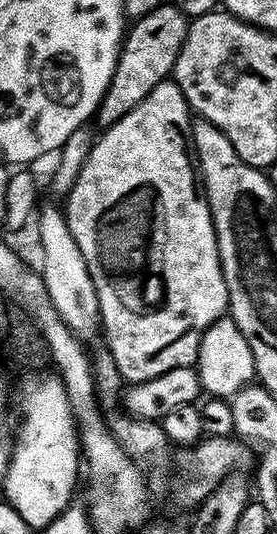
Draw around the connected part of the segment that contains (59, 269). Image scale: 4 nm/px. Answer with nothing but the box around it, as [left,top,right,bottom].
[36,202,100,339]

